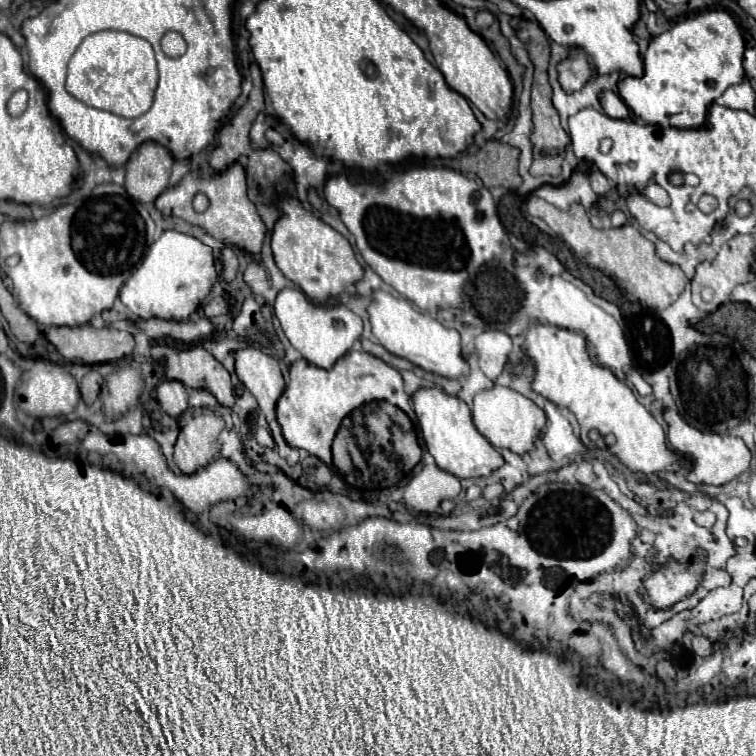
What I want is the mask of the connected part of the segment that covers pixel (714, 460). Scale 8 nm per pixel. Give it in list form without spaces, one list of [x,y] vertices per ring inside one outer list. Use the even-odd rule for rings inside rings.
[[[665,411],[663,417],[669,425],[669,433],[667,433],[669,447],[679,451],[681,455],[687,455],[687,457],[693,459],[693,469],[689,469],[689,473],[687,473],[689,481],[693,481],[697,485],[725,485],[725,483],[731,483],[733,479],[737,479],[741,473],[745,473],[749,469],[751,451],[747,449],[747,445],[743,443],[741,437],[701,433],[699,429],[687,425],[679,417],[677,411]]]

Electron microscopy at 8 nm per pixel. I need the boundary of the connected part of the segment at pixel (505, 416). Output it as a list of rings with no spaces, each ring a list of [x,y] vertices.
[[[493,387],[475,395],[475,405],[471,409],[473,423],[477,431],[489,439],[489,443],[497,449],[509,449],[517,455],[525,455],[535,447],[535,441],[545,427],[545,411],[537,407],[525,395],[509,389],[509,387]]]

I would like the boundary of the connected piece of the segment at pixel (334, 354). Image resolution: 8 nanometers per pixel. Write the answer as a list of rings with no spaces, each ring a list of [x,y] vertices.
[[[283,289],[277,295],[275,315],[277,315],[287,339],[291,341],[291,345],[309,363],[323,367],[323,369],[331,369],[335,365],[335,361],[341,359],[353,347],[353,343],[361,339],[361,333],[363,333],[363,321],[351,309],[347,309],[341,303],[331,305],[331,307],[315,305],[307,299],[307,295],[301,289]]]

